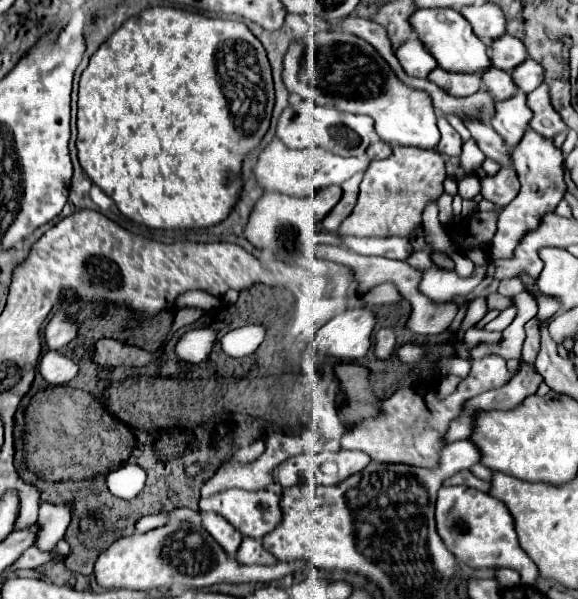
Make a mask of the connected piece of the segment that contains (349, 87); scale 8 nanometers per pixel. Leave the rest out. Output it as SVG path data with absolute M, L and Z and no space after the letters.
M343 30L321 32L315 38L293 42L283 60L283 82L289 92L315 104L371 116L375 120L375 132L391 146L405 144L431 150L439 144L437 118L429 94L405 86L381 54L355 34Z

